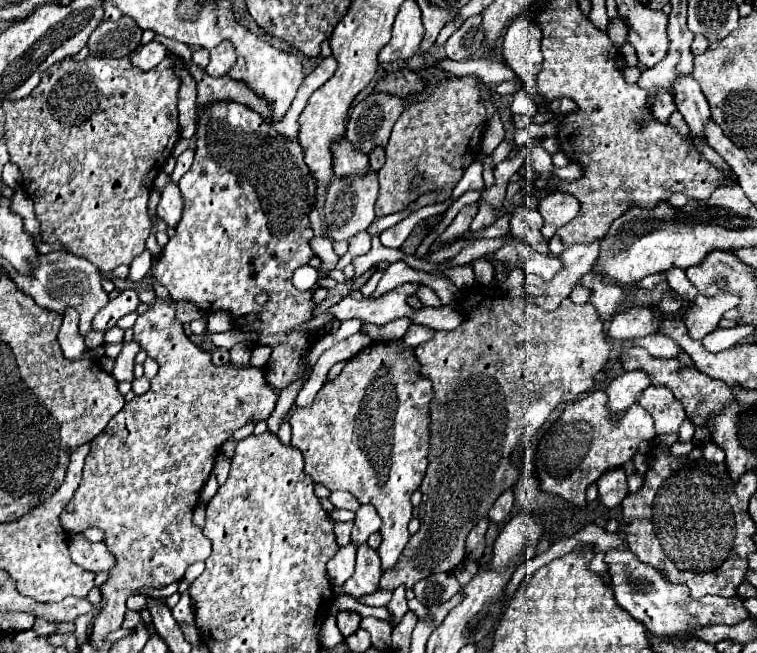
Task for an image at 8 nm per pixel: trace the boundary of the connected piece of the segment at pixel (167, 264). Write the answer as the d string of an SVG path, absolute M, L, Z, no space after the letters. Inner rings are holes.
M226 101L214 103L198 117L196 157L190 171L180 179L180 191L184 197L182 221L142 283L148 289L158 283L170 291L172 299L192 301L204 313L224 309L230 311L236 321L242 321L246 313L256 313L258 321L246 329L260 335L256 343L272 347L272 357L264 373L266 383L274 389L284 389L296 377L308 379L310 369L300 369L300 365L314 339L308 333L294 331L294 327L310 321L314 309L312 291L298 291L292 285L292 273L314 257L308 245L314 235L308 223L308 213L316 205L316 181L304 165L302 147L296 139L290 141L276 133L270 121L246 105ZM260 291L266 291L270 297L266 305L254 303L254 297Z

